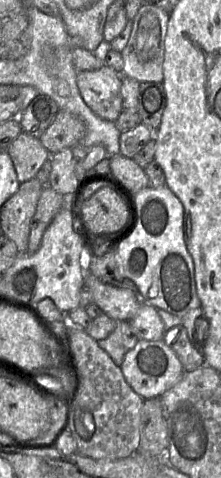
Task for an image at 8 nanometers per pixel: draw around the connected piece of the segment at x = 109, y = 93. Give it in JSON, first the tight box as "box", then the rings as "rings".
{"box":[76,63,123,122],"rings":[[[105,63],[98,70],[78,71],[76,82],[84,102],[100,118],[116,122],[123,111],[122,73]]]}

